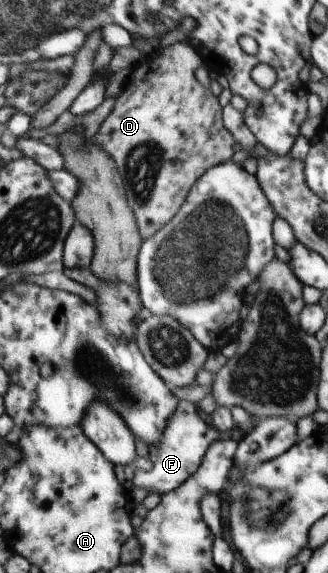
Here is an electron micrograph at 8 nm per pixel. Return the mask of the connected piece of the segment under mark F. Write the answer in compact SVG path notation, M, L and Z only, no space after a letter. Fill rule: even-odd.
M181 400L172 417L167 421L164 429L164 437L157 445L151 445L148 458L151 460L151 469L143 471L135 469L132 485L144 489L147 493L163 495L180 487L196 470L200 468L200 461L204 454L217 440L233 440L238 442L242 439L241 431L237 427L225 432L209 427L199 418L197 405L189 401Z

